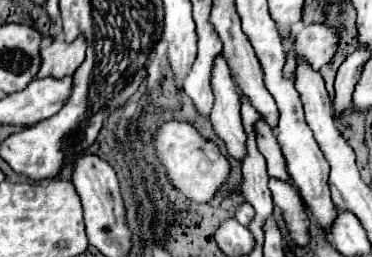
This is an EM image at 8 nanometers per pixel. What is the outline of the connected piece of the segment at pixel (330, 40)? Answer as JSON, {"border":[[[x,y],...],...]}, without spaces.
{"border":[[[313,24],[307,28],[301,28],[297,32],[297,38],[293,46],[287,52],[285,58],[285,76],[295,78],[295,70],[299,66],[299,60],[305,60],[313,70],[319,70],[323,64],[327,64],[337,46],[339,28],[329,28],[325,24]]]}

